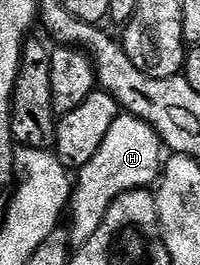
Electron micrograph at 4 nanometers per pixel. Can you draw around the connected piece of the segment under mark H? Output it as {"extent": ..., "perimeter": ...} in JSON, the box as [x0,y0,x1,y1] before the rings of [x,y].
{"extent":[67,113,163,248],"perimeter":[[[128,113],[118,114],[115,125],[111,125],[107,137],[103,137],[103,145],[99,145],[99,153],[87,161],[75,175],[75,186],[71,196],[71,215],[73,211],[73,224],[68,224],[67,230],[74,248],[82,247],[91,237],[95,237],[95,229],[107,217],[111,205],[120,195],[128,191],[139,191],[149,189],[158,182],[159,176],[163,170],[163,144],[159,133],[147,121]]]}

